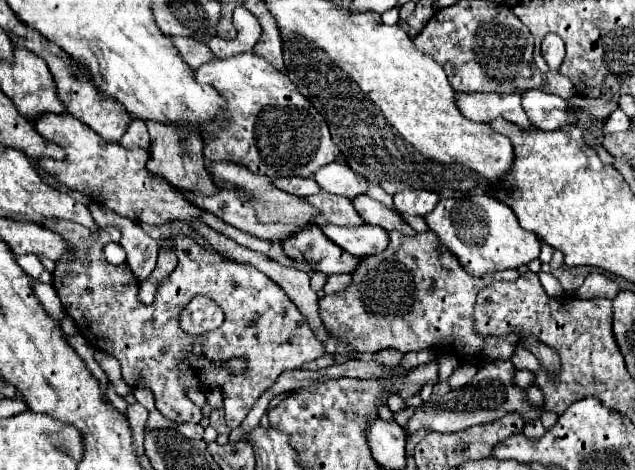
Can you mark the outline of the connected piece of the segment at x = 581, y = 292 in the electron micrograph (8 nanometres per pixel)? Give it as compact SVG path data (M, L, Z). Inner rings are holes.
M590 273L586 281L578 287L576 297L578 299L598 299L598 297L614 299L616 293L618 293L618 285L614 281L610 281L602 273Z

